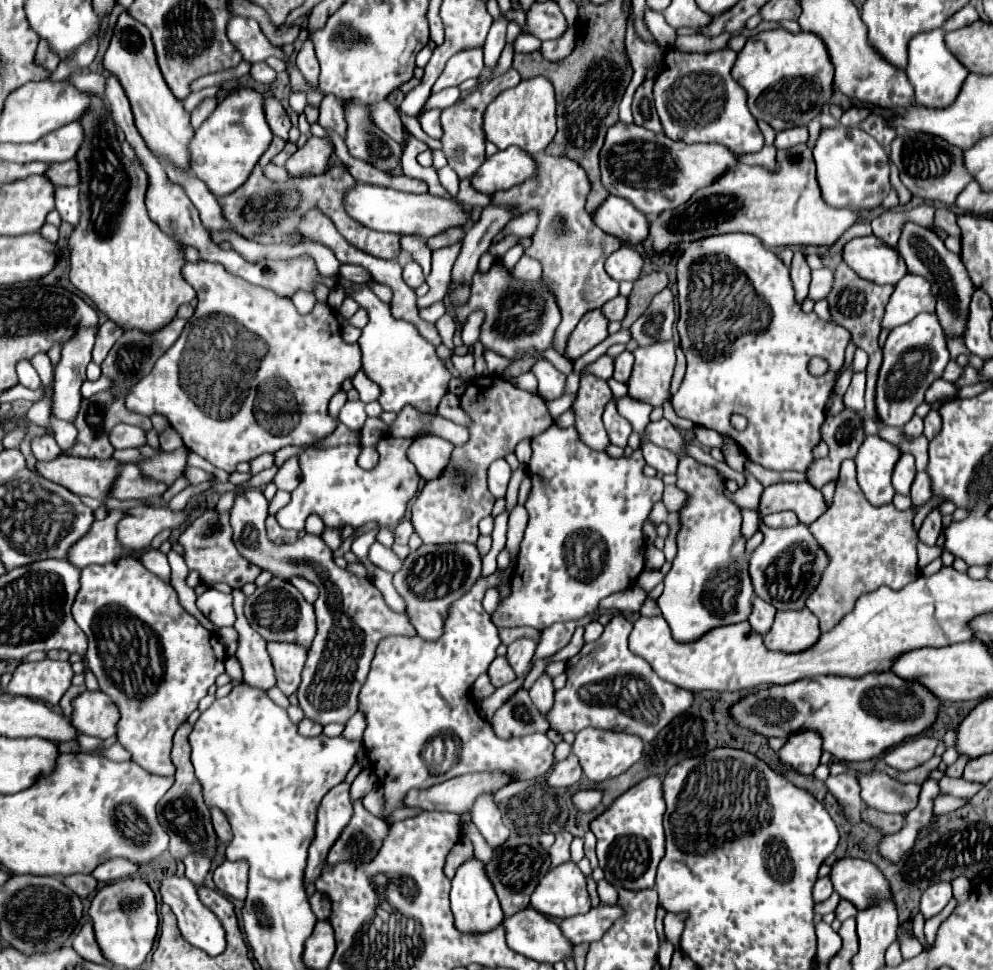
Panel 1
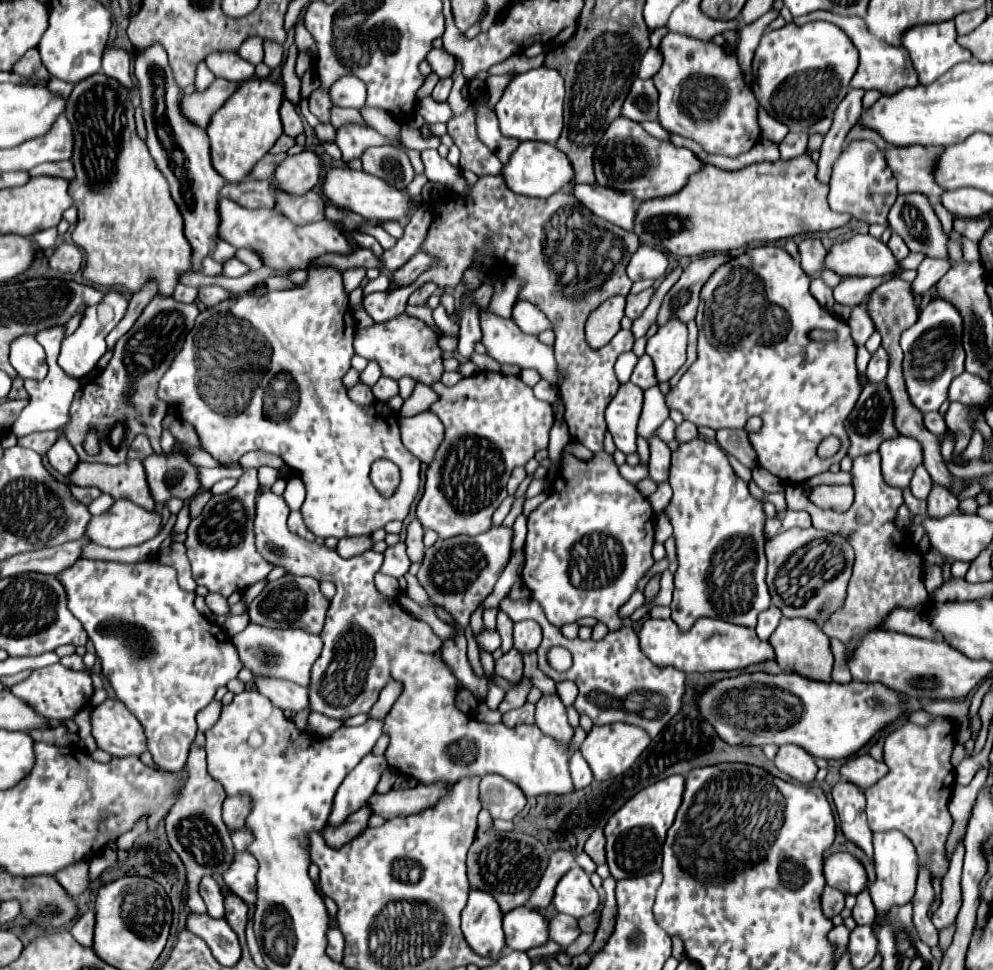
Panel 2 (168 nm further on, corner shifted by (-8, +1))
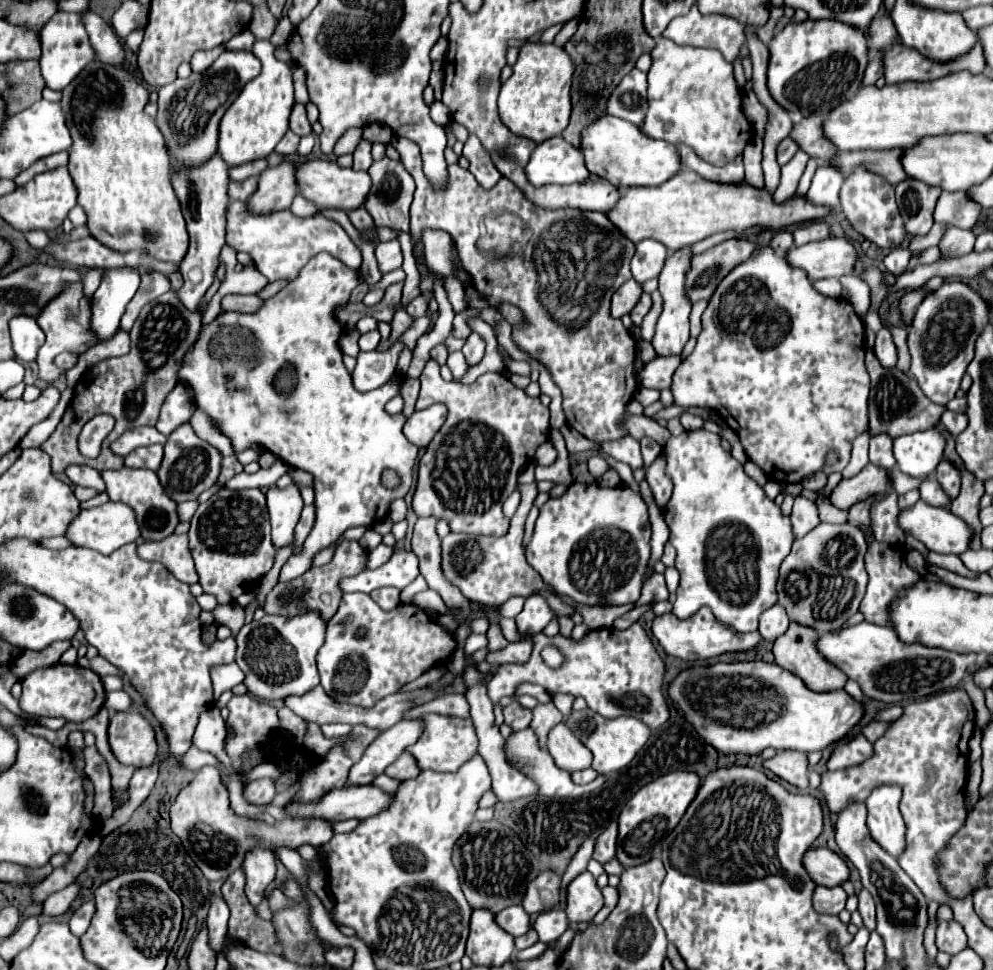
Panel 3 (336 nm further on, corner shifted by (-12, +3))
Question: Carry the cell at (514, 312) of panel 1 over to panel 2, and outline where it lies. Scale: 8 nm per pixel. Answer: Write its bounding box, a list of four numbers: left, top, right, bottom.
[512,301,552,335]

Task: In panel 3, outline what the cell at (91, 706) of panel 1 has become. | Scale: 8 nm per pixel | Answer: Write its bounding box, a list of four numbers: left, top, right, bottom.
[108,711,156,767]

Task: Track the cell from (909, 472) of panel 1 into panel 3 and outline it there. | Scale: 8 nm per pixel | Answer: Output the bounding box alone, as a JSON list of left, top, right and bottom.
[918,475,950,507]

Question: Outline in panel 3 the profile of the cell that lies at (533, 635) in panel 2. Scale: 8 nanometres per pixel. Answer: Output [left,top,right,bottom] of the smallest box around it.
[516,595,554,635]

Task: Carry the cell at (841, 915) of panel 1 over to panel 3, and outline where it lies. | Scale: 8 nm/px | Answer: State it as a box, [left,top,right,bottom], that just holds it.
[858,889,876,931]

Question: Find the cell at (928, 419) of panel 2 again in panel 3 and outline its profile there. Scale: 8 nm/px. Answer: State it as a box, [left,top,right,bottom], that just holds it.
[940,411,968,437]

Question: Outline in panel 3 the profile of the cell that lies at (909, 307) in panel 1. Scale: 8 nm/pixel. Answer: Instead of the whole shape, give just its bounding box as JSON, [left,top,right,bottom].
[938,227,976,259]

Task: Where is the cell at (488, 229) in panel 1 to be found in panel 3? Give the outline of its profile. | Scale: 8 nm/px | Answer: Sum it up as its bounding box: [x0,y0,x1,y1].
[462,333,486,365]

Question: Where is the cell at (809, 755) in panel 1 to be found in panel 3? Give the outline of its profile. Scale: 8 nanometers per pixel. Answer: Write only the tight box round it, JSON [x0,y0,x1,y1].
[764,751,808,789]

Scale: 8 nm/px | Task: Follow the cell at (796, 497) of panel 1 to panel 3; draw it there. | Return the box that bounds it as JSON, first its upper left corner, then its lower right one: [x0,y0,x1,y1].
[830,465,890,511]

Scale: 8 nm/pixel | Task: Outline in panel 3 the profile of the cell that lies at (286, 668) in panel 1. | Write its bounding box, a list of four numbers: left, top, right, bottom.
[236,611,326,701]

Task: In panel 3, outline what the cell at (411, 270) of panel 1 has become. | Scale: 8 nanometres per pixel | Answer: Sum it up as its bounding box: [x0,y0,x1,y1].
[406,295,428,319]

